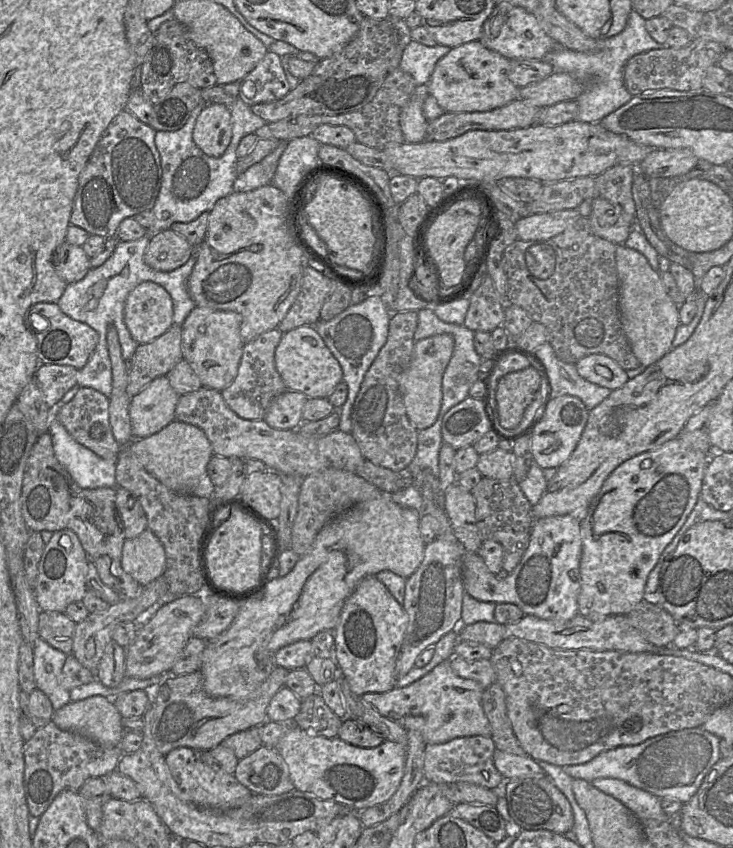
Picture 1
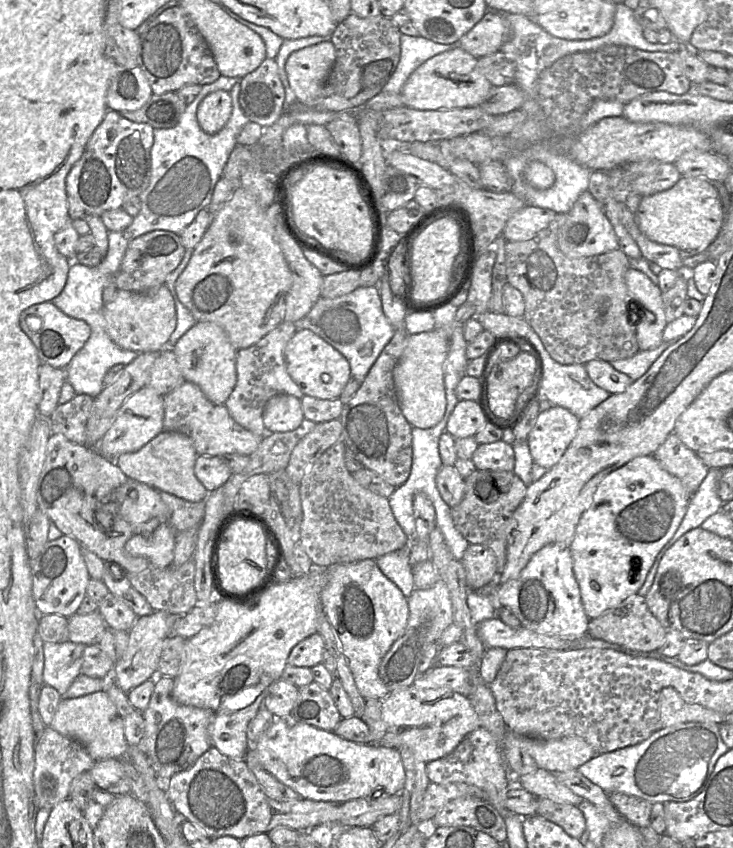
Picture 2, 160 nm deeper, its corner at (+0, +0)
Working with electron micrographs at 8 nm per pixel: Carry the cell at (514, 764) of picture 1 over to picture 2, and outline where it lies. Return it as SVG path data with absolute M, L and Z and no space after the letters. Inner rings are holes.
M537 768L529 774L512 778L513 784L517 784L536 797L548 798L559 803L568 803L578 807L584 800L560 783L554 773L541 768Z

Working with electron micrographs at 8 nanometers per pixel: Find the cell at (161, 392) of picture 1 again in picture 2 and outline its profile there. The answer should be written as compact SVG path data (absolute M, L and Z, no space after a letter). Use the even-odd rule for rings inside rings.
M149 386L141 388L131 395L100 440L97 451L106 458L136 452L164 430L164 396Z

